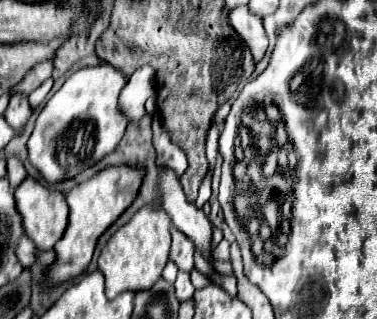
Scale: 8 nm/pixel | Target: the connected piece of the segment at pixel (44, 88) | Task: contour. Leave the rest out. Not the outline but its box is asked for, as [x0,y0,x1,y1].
[27,79,53,109]

